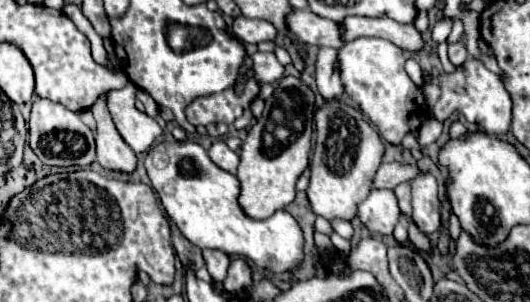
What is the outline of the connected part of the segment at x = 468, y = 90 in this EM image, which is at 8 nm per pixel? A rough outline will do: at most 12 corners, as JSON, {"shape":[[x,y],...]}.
{"shape":[[477,58],[437,76],[439,122],[461,112],[487,134],[511,126],[511,96]]}

